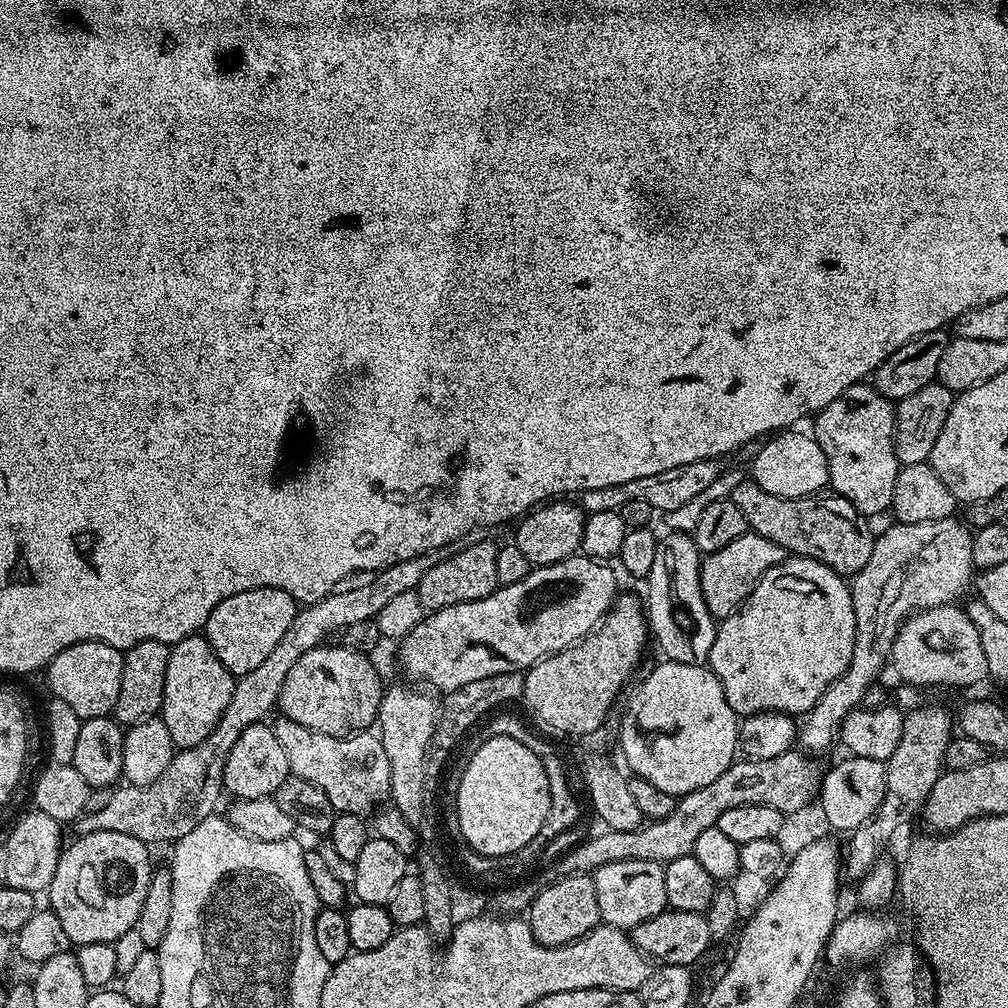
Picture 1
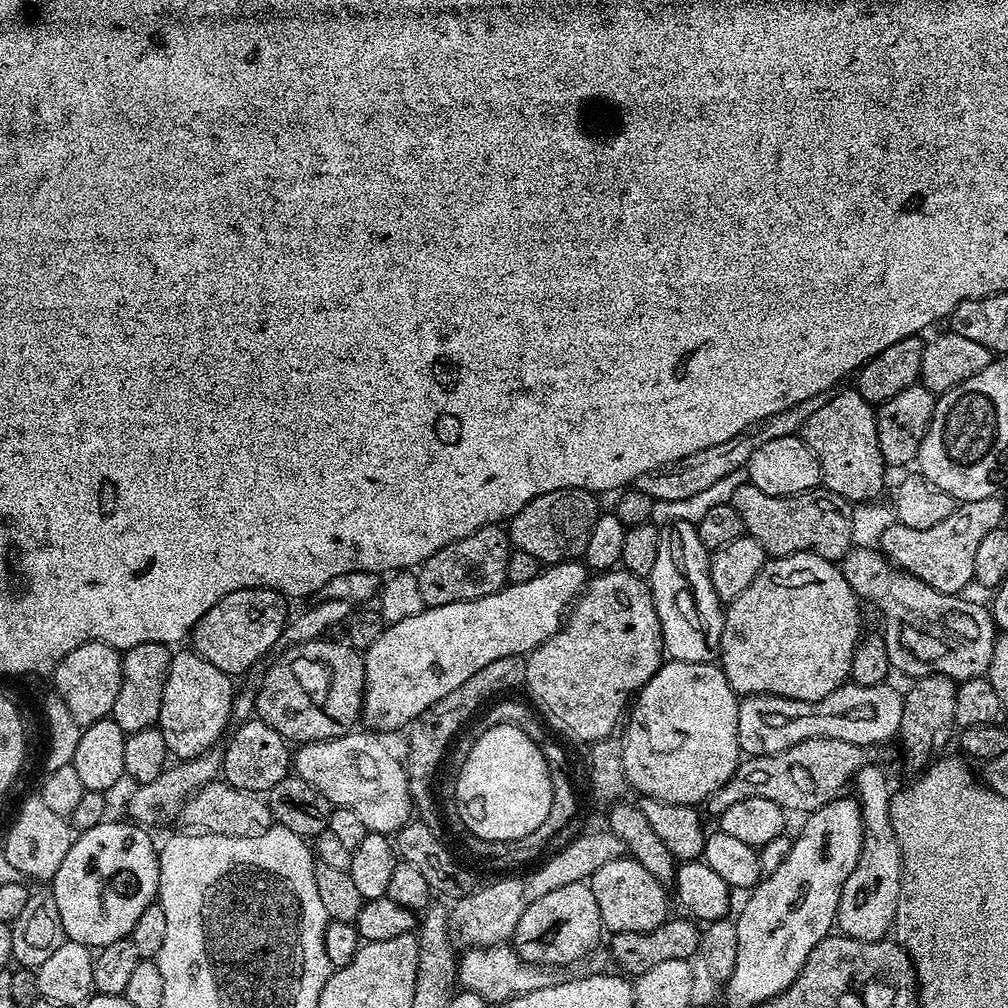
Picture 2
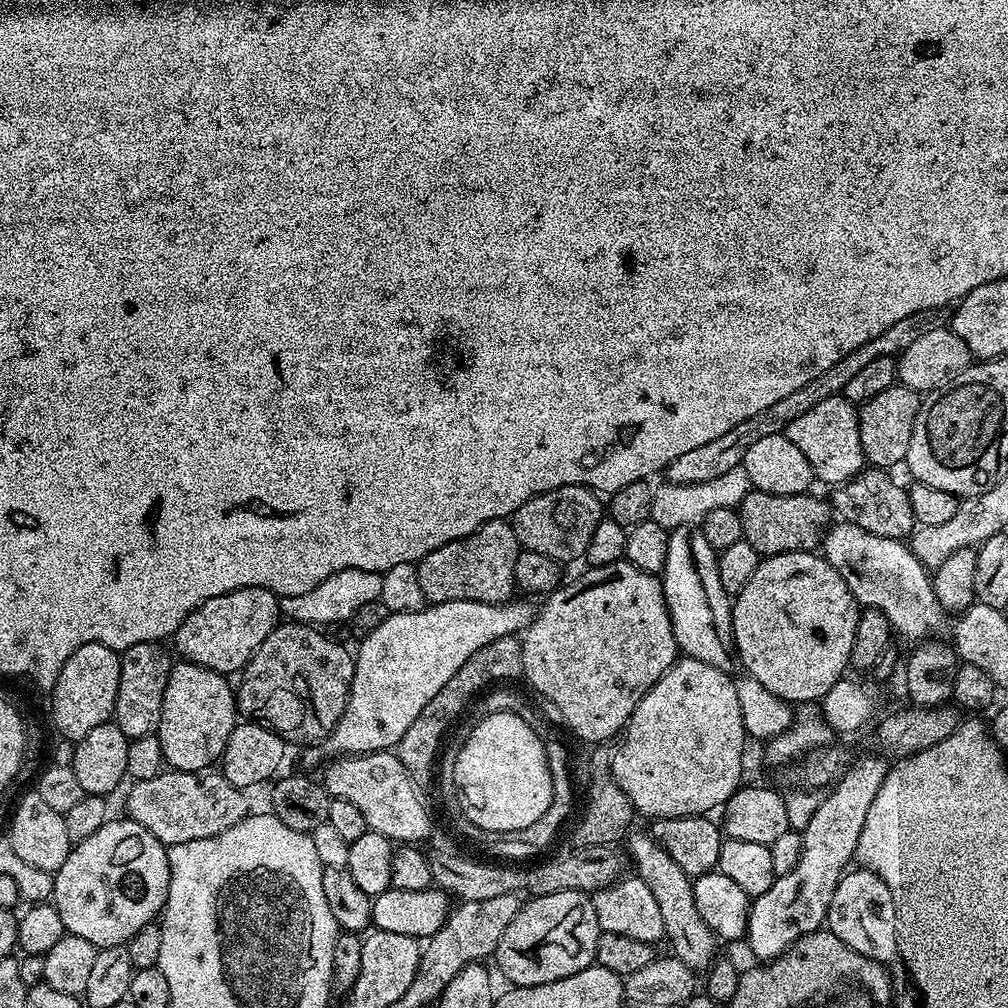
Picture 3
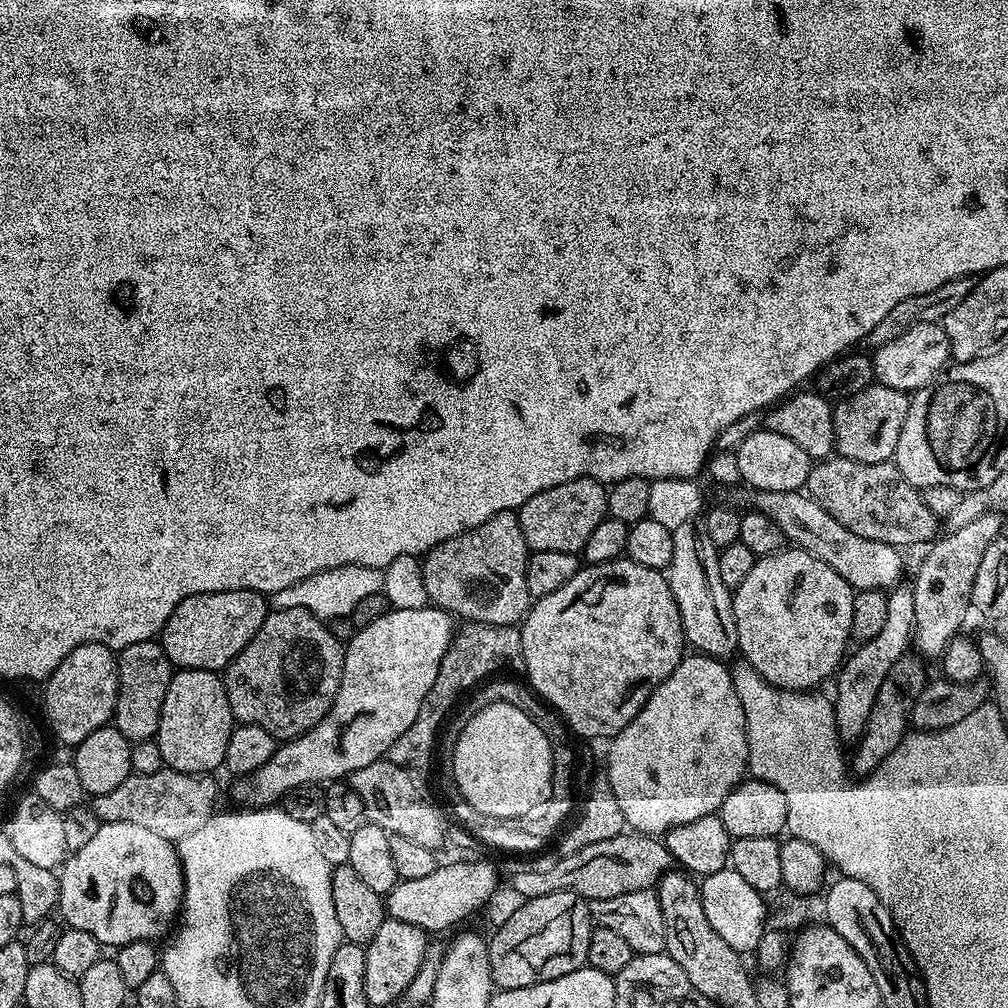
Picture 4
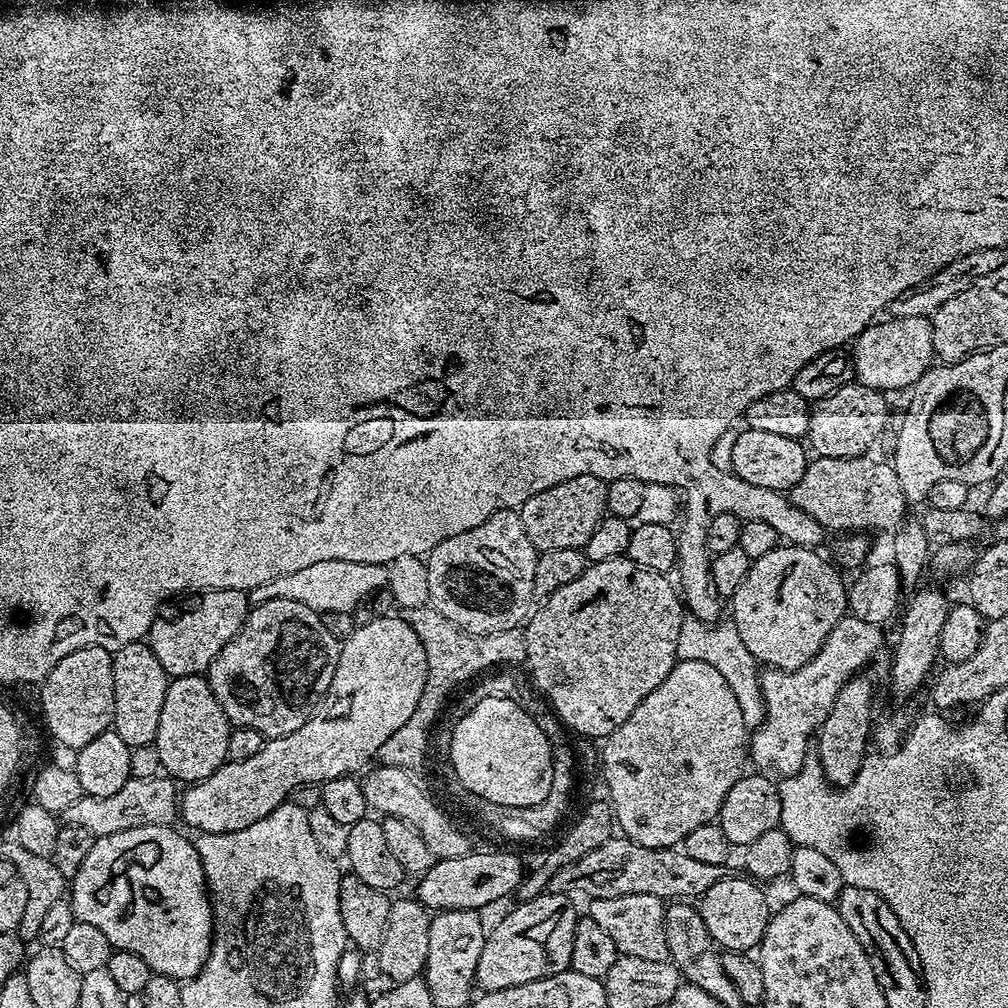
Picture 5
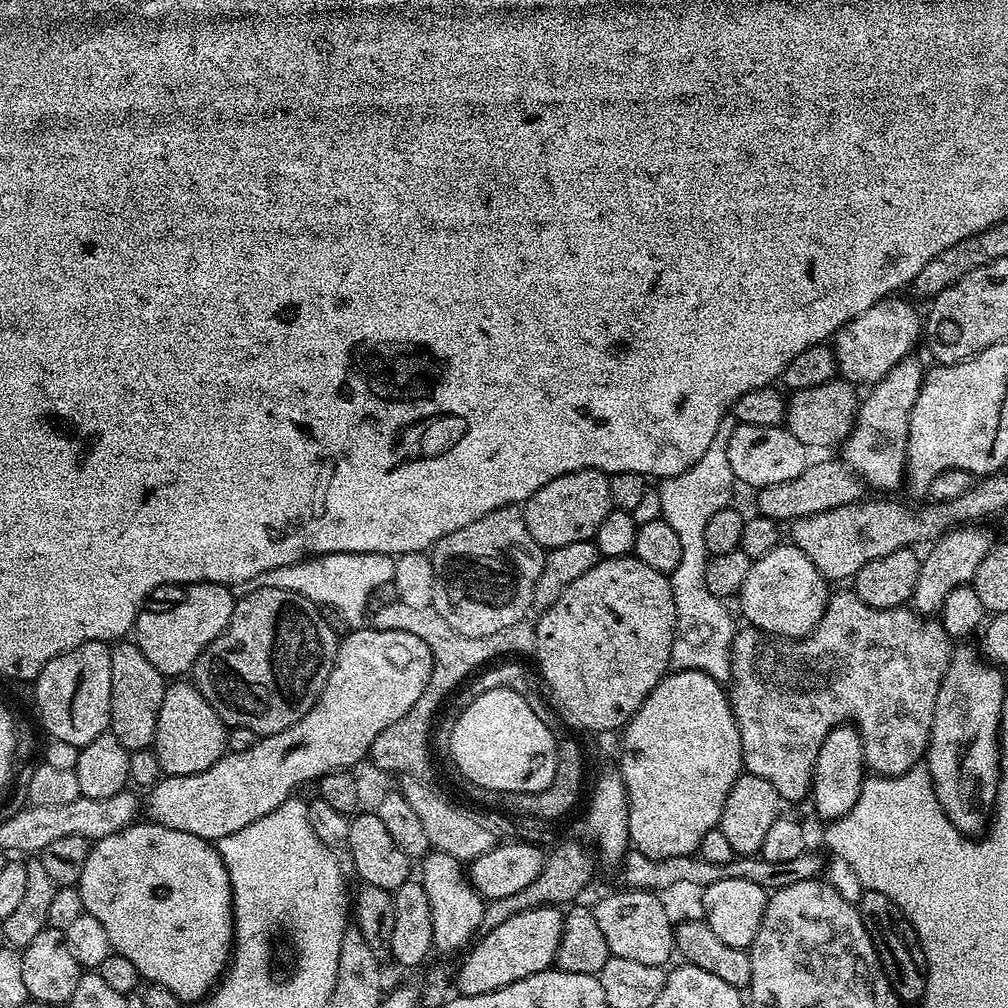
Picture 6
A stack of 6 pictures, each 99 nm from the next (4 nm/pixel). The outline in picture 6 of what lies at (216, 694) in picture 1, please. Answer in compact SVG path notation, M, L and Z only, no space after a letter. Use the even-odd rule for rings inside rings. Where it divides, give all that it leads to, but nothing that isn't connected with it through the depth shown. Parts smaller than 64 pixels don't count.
M176 678L165 687L162 694L162 710L158 710L156 743L154 751L164 776L189 776L198 774L226 752L226 725L220 715L202 698L195 684L184 678Z

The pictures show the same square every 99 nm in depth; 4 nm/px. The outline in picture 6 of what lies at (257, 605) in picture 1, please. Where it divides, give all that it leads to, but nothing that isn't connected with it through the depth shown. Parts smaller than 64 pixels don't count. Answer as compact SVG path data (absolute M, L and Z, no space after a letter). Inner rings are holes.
M189 584L183 589L184 597L173 608L161 612L141 611L136 617L134 642L146 654L146 659L166 678L180 678L191 673L192 663L202 650L230 622L237 597L226 584Z

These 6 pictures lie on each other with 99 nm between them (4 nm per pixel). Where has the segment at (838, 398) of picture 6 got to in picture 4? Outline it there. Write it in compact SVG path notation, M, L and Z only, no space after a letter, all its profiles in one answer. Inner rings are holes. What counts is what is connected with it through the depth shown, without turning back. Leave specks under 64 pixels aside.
M873 382L869 388L839 401L832 410L835 451L845 460L887 464L895 457L898 434L906 422L909 397L890 386Z

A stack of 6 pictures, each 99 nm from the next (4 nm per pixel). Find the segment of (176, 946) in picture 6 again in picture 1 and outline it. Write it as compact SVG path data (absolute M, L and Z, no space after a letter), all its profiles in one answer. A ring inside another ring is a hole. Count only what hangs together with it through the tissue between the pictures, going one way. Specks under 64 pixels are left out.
M113 832L76 836L73 841L73 844L69 843L60 855L53 882L46 891L46 898L49 900L47 903L73 945L112 944L118 938L122 938L126 930L136 926L136 919L142 910L142 902L146 902L146 890L150 886L150 878L154 871L152 860L148 857L149 845L138 838L130 838L130 834Z

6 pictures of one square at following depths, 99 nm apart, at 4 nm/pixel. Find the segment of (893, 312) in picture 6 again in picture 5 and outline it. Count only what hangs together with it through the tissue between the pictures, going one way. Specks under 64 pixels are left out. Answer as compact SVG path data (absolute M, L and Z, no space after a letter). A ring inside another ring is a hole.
M894 316L881 319L879 322L873 322L868 327L863 328L859 336L851 341L850 355L852 357L852 365L856 371L855 379L867 388L877 388L879 392L885 394L893 394L892 392L898 391L899 388L911 389L920 381L922 374L933 367L934 364L931 319L926 316L922 318Z

